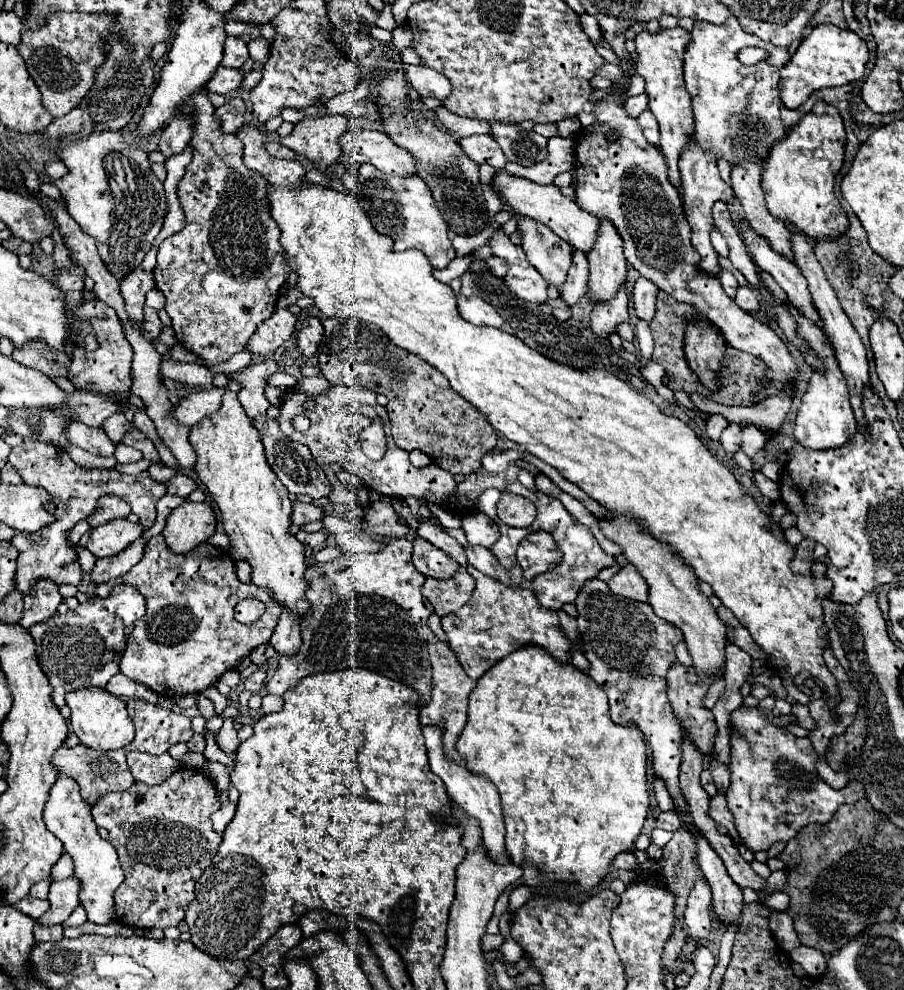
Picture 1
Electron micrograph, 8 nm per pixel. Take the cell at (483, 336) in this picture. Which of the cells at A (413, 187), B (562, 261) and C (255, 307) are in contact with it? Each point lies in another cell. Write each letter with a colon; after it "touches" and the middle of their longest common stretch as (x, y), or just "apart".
A: touches (391, 237)
B: apart
C: touches (265, 200)

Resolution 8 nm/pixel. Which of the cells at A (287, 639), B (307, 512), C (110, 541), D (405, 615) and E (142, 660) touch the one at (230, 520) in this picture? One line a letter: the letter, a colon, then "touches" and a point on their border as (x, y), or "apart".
A: touches (292, 610)
B: touches (289, 517)
C: apart
D: touches (304, 593)
E: touches (269, 591)

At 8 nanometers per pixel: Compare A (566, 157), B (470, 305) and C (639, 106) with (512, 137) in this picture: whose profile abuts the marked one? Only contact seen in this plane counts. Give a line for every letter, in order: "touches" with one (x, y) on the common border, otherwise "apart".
A: touches (534, 163)
B: apart
C: apart

